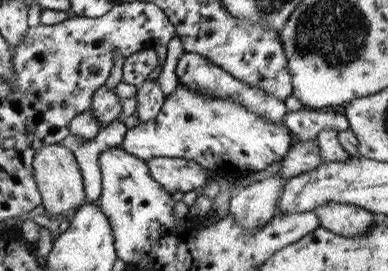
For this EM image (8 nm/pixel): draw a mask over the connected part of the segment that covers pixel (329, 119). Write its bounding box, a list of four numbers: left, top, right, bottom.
[283,108,349,142]

